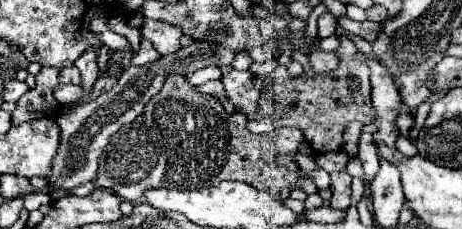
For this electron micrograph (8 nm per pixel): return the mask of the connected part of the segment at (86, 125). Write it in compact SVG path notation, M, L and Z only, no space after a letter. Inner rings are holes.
M193 42L191 46L181 48L175 54L163 56L161 60L157 60L153 64L125 68L109 92L101 94L99 98L95 98L91 102L85 102L85 104L73 108L73 112L69 112L69 116L61 116L61 120L57 120L57 124L61 128L61 144L59 144L57 154L53 156L51 174L45 176L45 180L49 182L49 188L51 190L75 188L85 182L93 182L97 178L99 156L109 142L109 136L113 132L117 132L117 128L121 128L123 124L133 122L137 118L137 114L143 112L143 106L149 102L151 96L155 96L161 90L165 76L169 76L169 72L177 72L177 74L185 76L185 74L191 74L191 72L201 70L211 64L215 64L215 66L231 64L233 56L235 54L229 52L229 48L225 48L221 44Z

